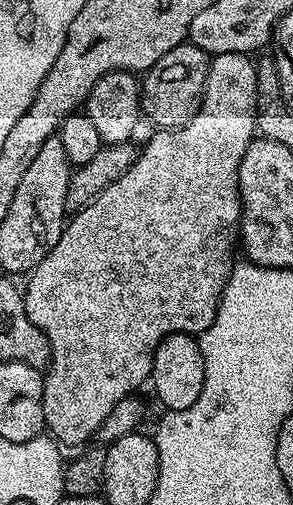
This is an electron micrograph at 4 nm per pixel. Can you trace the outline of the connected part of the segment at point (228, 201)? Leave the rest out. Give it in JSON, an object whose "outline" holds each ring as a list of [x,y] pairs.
{"outline":[[[241,53],[212,55],[207,74],[207,88],[199,112],[183,127],[156,130],[156,135],[136,154],[135,164],[125,173],[121,173],[121,177],[117,177],[117,181],[113,181],[113,185],[104,189],[92,203],[74,212],[66,220],[57,245],[53,245],[53,249],[49,249],[47,256],[30,272],[26,280],[27,287],[25,286],[23,291],[25,313],[29,313],[29,321],[33,321],[33,325],[37,325],[46,333],[51,350],[51,362],[47,364],[43,375],[45,427],[64,448],[78,448],[86,444],[86,439],[90,435],[92,438],[98,432],[101,421],[105,421],[105,417],[113,413],[113,405],[117,405],[117,401],[134,396],[138,392],[135,390],[150,380],[155,350],[165,337],[177,333],[198,337],[205,329],[209,329],[209,325],[213,325],[223,290],[231,276],[231,269],[237,262],[235,247],[237,251],[239,218],[243,212],[243,203],[239,199],[239,170],[241,157],[245,157],[245,149],[249,149],[251,140],[257,135],[258,110],[256,60],[251,55]]]}

